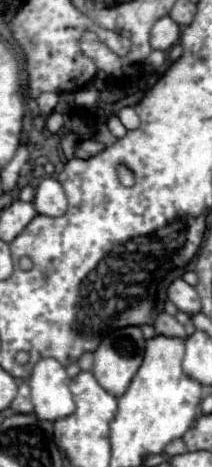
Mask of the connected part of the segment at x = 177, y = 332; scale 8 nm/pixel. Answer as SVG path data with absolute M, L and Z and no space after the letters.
M158 313L158 317L154 319L154 329L156 329L158 335L172 335L172 337L186 339L184 327L168 313Z

